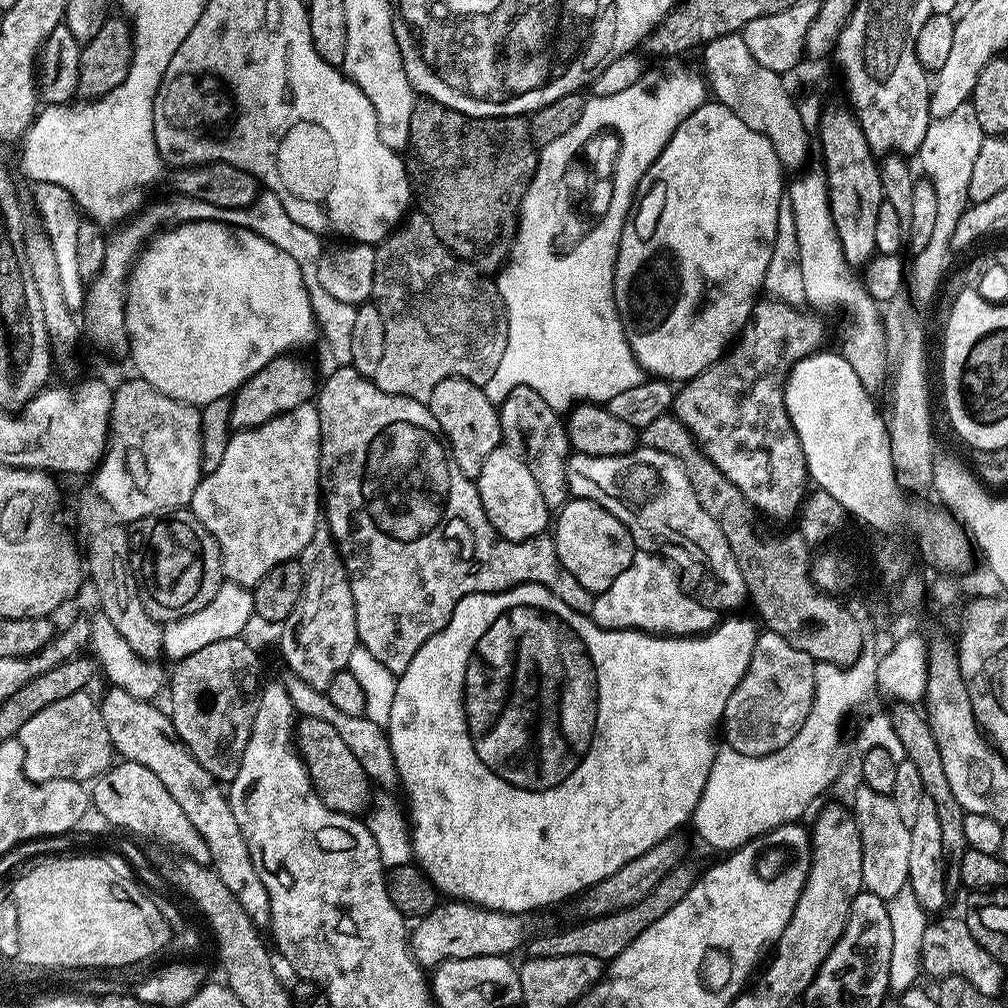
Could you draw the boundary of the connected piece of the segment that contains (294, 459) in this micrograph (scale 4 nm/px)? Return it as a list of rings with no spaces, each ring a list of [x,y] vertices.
[[[305,402],[297,408],[283,415],[275,416],[267,420],[265,424],[256,427],[249,427],[247,430],[240,430],[229,439],[228,445],[218,468],[213,472],[201,475],[200,484],[194,490],[190,512],[196,515],[196,520],[203,531],[208,532],[216,539],[216,547],[220,550],[220,566],[224,569],[224,580],[241,584],[249,590],[255,589],[256,584],[266,573],[274,570],[274,566],[285,564],[287,560],[297,559],[300,551],[312,540],[316,532],[316,519],[322,516],[322,489],[320,487],[320,413],[316,410],[315,403]]]

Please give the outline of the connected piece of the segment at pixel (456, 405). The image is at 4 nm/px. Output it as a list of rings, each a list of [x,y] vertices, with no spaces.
[[[450,376],[447,380],[438,382],[426,403],[432,411],[432,419],[439,435],[450,449],[455,467],[469,478],[479,476],[482,462],[486,462],[488,455],[502,444],[500,440],[502,416],[497,405],[487,398],[481,385],[472,384],[459,376]]]

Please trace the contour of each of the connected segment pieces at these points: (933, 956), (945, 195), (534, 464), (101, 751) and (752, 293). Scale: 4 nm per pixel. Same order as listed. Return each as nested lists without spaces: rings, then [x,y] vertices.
[[[967,919],[940,920],[929,923],[922,940],[920,963],[923,971],[935,978],[946,976],[960,976],[970,982],[982,994],[993,998],[999,997],[1004,988],[1005,965],[999,964],[992,955],[976,941],[974,934],[970,934]]]
[[[970,102],[958,106],[952,114],[946,114],[945,118],[932,120],[929,123],[922,146],[916,154],[936,194],[932,236],[925,248],[929,251],[930,258],[946,257],[950,254],[951,236],[960,216],[968,206],[970,175],[985,135],[977,111]]]
[[[533,388],[513,390],[502,403],[502,412],[505,417],[512,416],[517,430],[524,435],[522,455],[528,461],[530,474],[534,474],[534,482],[538,482],[545,503],[552,510],[563,508],[570,499],[570,441],[561,413],[551,408]]]
[[[83,690],[62,697],[38,710],[20,727],[18,741],[24,751],[22,767],[30,780],[88,782],[108,771],[114,757],[110,734],[104,725],[97,701],[92,701],[87,694]]]
[[[719,102],[704,103],[701,108],[694,110],[694,114],[690,114],[681,122],[676,133],[669,138],[658,164],[661,168],[656,181],[649,186],[644,197],[639,197],[631,213],[630,223],[620,236],[620,249],[616,251],[616,308],[624,325],[624,335],[627,336],[629,349],[640,368],[645,373],[652,372],[648,374],[665,382],[687,382],[700,376],[724,355],[733,343],[734,337],[752,315],[752,306],[757,299],[756,291],[761,291],[764,275],[770,266],[772,247],[776,244],[778,214],[782,207],[782,197],[786,192],[786,180],[780,177],[782,165],[772,143],[762,134],[758,134],[758,130],[750,130],[750,126],[746,126],[746,122],[738,118],[738,114],[734,114],[732,109]]]

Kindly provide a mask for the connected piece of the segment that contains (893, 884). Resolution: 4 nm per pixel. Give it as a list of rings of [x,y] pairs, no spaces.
[[[867,790],[861,792],[861,796],[856,800],[854,815],[856,824],[860,827],[864,888],[878,894],[878,898],[887,902],[908,883],[910,828],[902,822],[902,814],[898,814],[898,806],[892,801],[891,796]]]

